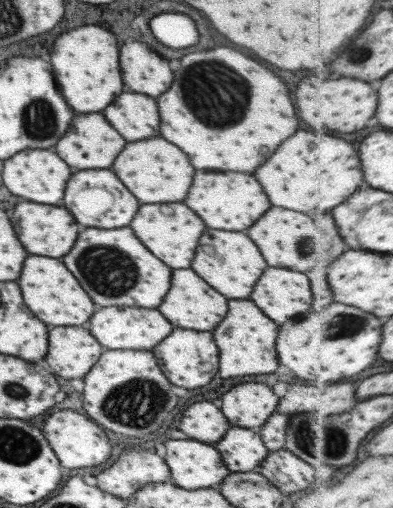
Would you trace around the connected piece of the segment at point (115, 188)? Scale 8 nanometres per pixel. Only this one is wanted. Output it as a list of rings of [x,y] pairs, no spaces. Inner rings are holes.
[[[95,169],[95,171],[77,171],[69,177],[63,195],[63,207],[73,215],[77,223],[85,227],[117,229],[117,227],[125,227],[133,219],[139,203],[109,169]]]

